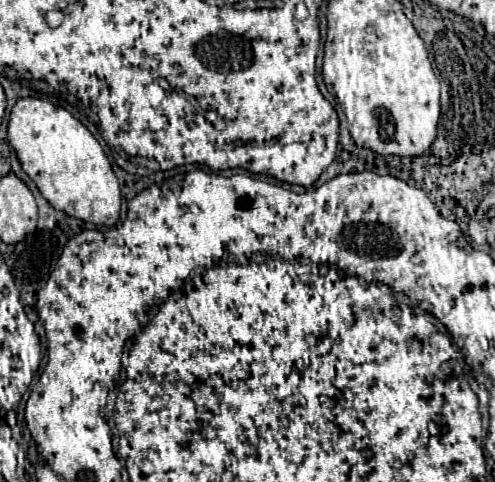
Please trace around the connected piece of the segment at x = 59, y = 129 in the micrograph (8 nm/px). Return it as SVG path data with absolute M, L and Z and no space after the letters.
M21 98L11 108L7 132L21 168L55 210L97 226L115 226L121 210L117 176L101 144L77 118L41 98Z

